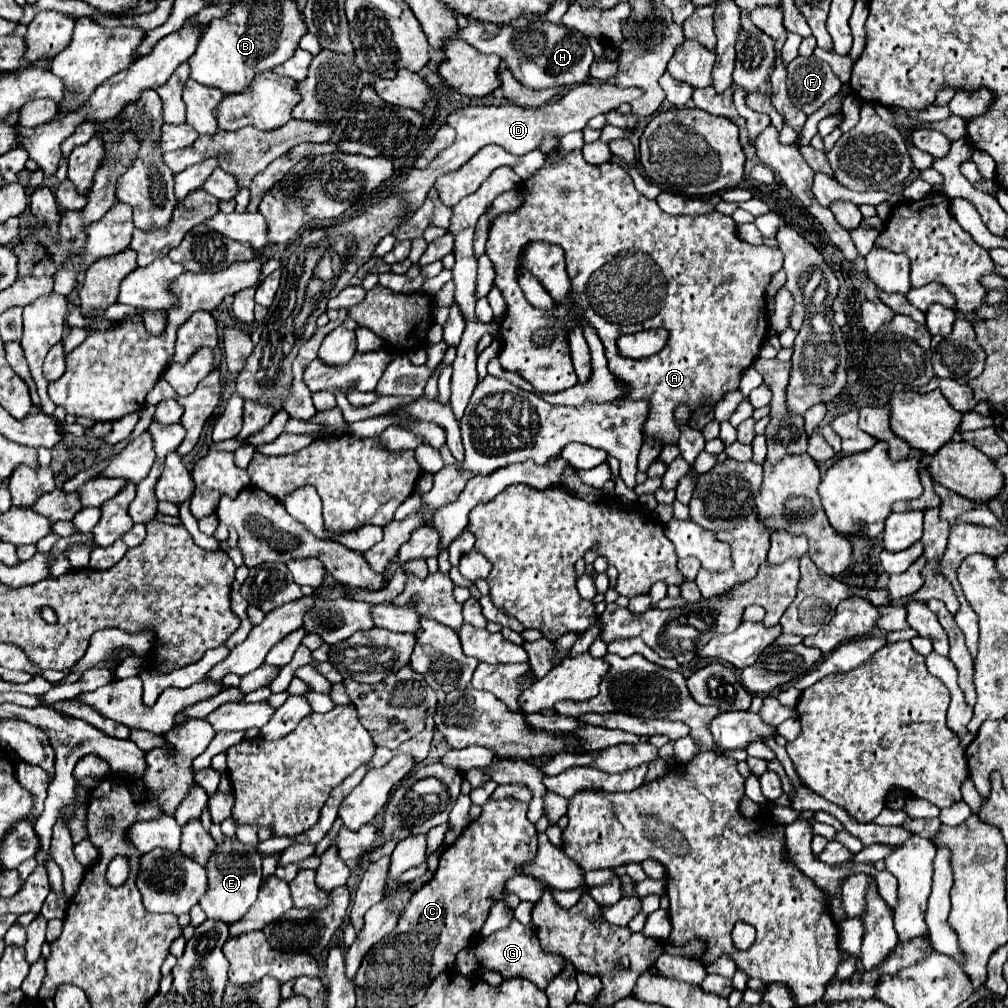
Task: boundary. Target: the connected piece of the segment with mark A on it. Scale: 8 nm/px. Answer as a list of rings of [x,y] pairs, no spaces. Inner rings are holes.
[[[571,151],[567,155],[559,155],[555,159],[545,159],[545,165],[543,169],[539,169],[539,173],[533,173],[527,181],[521,181],[521,195],[523,195],[523,203],[519,205],[519,209],[515,209],[515,213],[501,213],[499,217],[495,217],[495,221],[491,223],[491,229],[489,229],[489,239],[487,239],[487,257],[491,259],[493,263],[493,269],[495,269],[495,287],[501,289],[503,297],[505,297],[505,303],[507,303],[507,313],[501,321],[501,327],[499,327],[499,337],[501,337],[501,353],[499,353],[499,359],[501,359],[501,365],[503,369],[507,371],[513,371],[513,373],[519,373],[523,379],[527,379],[537,391],[543,391],[543,393],[559,393],[559,391],[565,391],[567,387],[573,387],[577,383],[577,375],[573,371],[573,363],[571,363],[571,355],[569,355],[569,331],[573,325],[577,325],[577,315],[581,321],[585,321],[587,325],[595,327],[599,339],[603,341],[603,347],[605,347],[605,357],[607,357],[607,363],[609,363],[609,371],[621,379],[623,383],[627,383],[629,387],[629,395],[631,399],[649,399],[651,403],[651,411],[649,411],[649,417],[643,425],[643,433],[645,435],[651,435],[651,437],[657,437],[661,439],[665,445],[667,443],[677,443],[679,439],[679,427],[675,425],[675,417],[673,417],[673,411],[679,403],[687,403],[689,409],[695,409],[699,403],[703,403],[705,399],[711,399],[713,403],[717,399],[721,399],[727,391],[733,391],[739,387],[739,379],[741,379],[741,373],[759,357],[759,351],[761,351],[761,343],[767,335],[767,315],[765,315],[765,289],[773,277],[773,273],[777,273],[783,265],[783,253],[777,249],[777,247],[767,247],[767,245],[749,245],[745,241],[741,241],[737,237],[737,227],[735,227],[735,221],[729,217],[729,215],[723,215],[719,211],[713,211],[713,213],[707,213],[707,215],[695,215],[695,217],[689,217],[689,215],[681,215],[681,217],[675,217],[675,215],[667,215],[665,211],[659,209],[657,201],[653,199],[647,199],[645,195],[639,195],[639,191],[635,189],[633,185],[633,179],[631,175],[627,173],[627,169],[623,169],[621,165],[615,165],[615,163],[603,163],[603,165],[589,165],[581,151]],[[531,241],[549,241],[559,245],[564,249],[566,254],[566,270],[569,275],[569,281],[571,281],[571,293],[569,297],[577,297],[579,299],[579,305],[565,305],[565,303],[557,303],[555,309],[551,311],[545,311],[545,309],[535,309],[523,295],[521,287],[517,285],[517,269],[519,269],[519,259],[521,259],[521,253],[523,253],[523,247]],[[593,307],[613,307],[613,323],[609,323],[605,317],[597,315],[593,311]],[[657,327],[663,327],[669,331],[669,345],[665,345],[657,355],[651,355],[651,357],[643,357],[643,359],[625,359],[621,357],[619,349],[617,349],[617,339],[629,331],[647,331],[647,329],[657,329]]]

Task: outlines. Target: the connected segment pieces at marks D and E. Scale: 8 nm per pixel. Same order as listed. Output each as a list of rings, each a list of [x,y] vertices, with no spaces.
[[[583,83],[583,85],[577,85],[575,89],[571,89],[559,101],[547,103],[547,105],[537,107],[537,109],[523,109],[523,107],[517,107],[513,103],[507,103],[507,105],[501,105],[501,107],[469,105],[469,107],[455,109],[447,117],[447,125],[451,125],[457,131],[455,143],[451,143],[447,149],[443,149],[425,169],[415,169],[415,167],[409,169],[407,177],[401,183],[397,183],[391,189],[389,195],[403,195],[403,213],[411,215],[411,213],[415,213],[415,209],[419,205],[423,205],[423,201],[425,201],[429,189],[433,187],[433,183],[437,181],[437,177],[451,173],[451,171],[457,171],[481,147],[495,143],[511,155],[525,155],[533,149],[539,149],[543,137],[549,137],[553,133],[559,133],[559,137],[563,137],[571,131],[581,131],[591,117],[595,117],[599,113],[605,115],[611,109],[617,109],[621,103],[631,103],[633,99],[637,99],[641,95],[643,95],[643,91],[635,89],[635,87],[619,89],[611,83]]]
[[[225,837],[225,841],[211,851],[205,869],[207,869],[207,893],[203,901],[199,901],[201,909],[211,919],[223,919],[225,923],[239,921],[247,913],[247,909],[255,903],[259,893],[259,883],[263,877],[261,855],[257,847],[243,845],[239,839]]]

